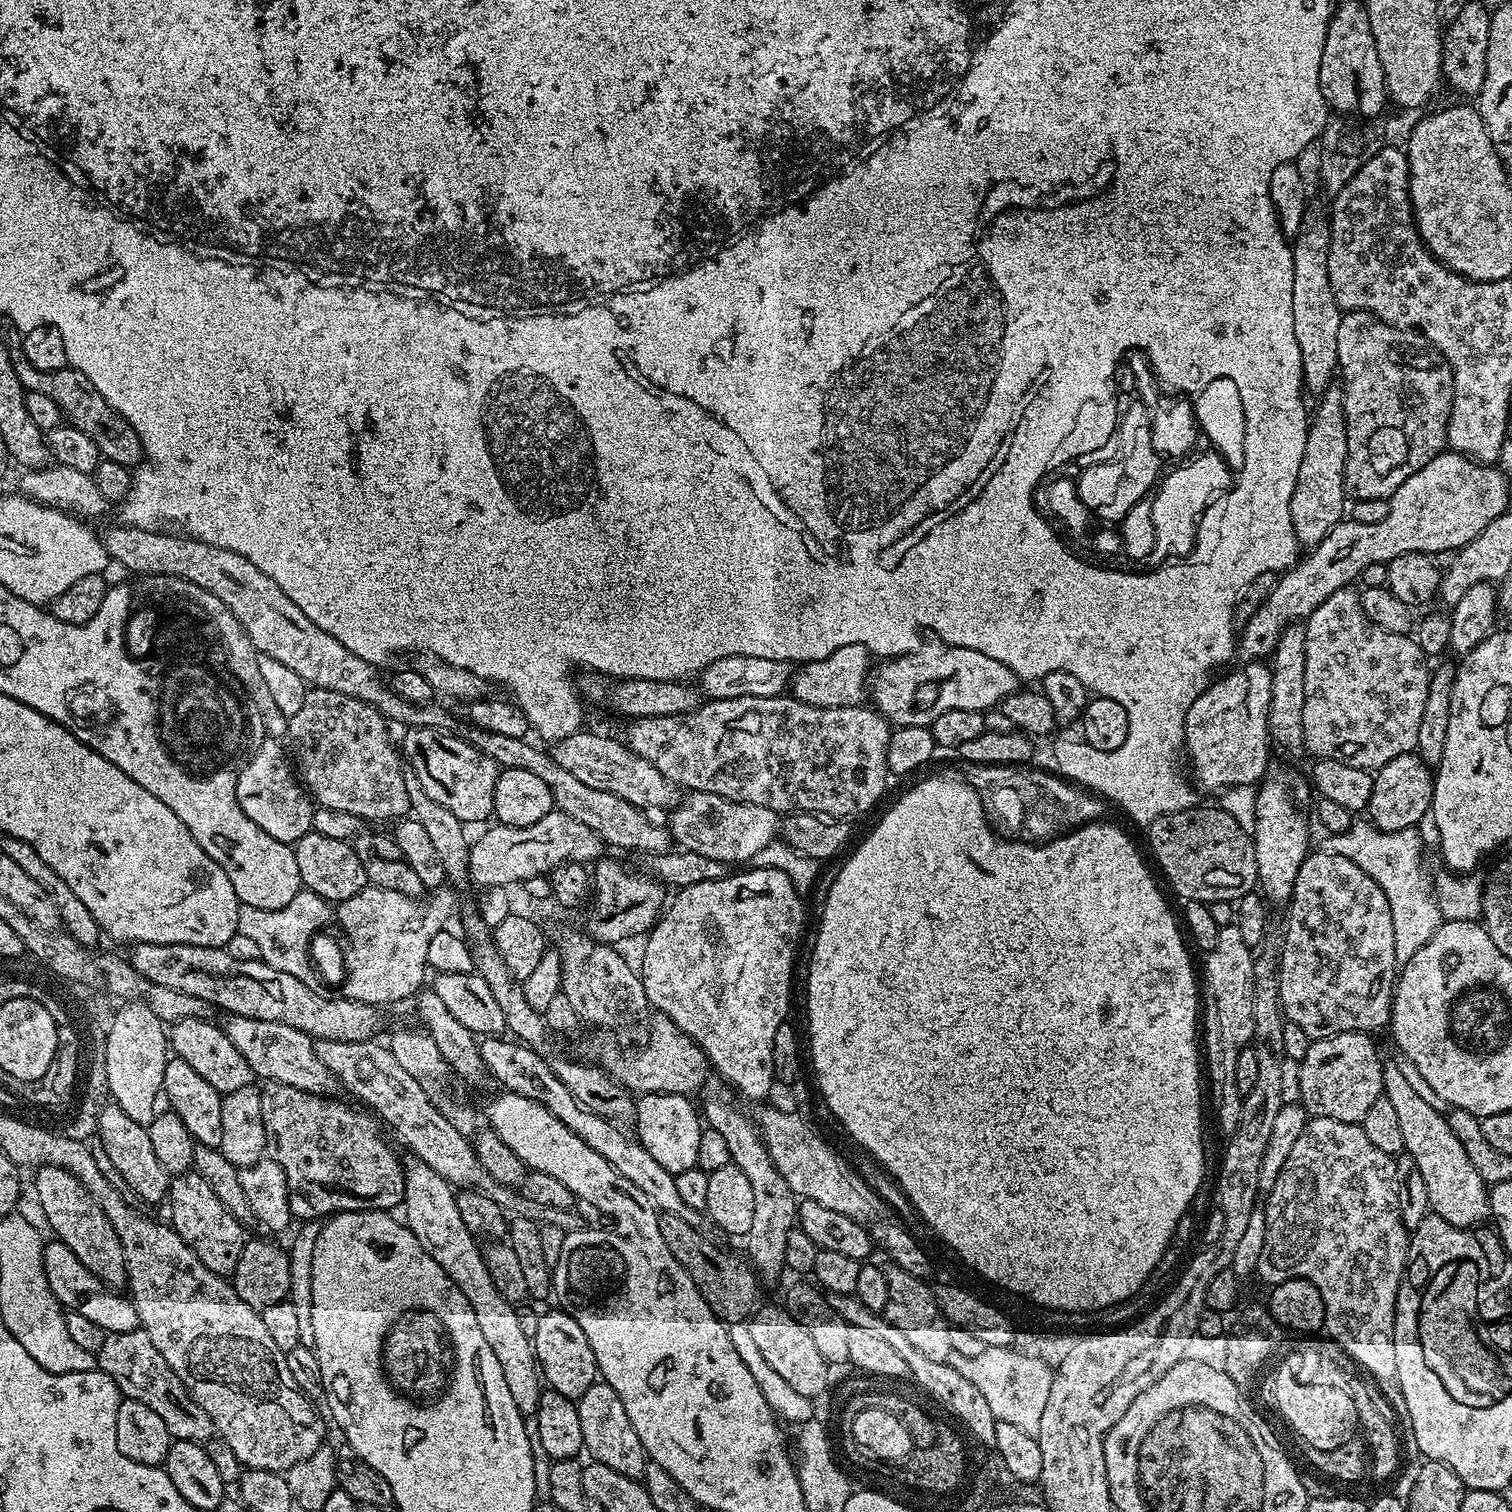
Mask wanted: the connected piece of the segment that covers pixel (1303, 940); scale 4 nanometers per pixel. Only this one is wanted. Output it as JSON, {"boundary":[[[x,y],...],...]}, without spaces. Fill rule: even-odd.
{"boundary":[[[1312,850],[1302,862],[1302,870],[1298,870],[1298,878],[1294,878],[1294,890],[1286,911],[1288,911],[1288,933],[1284,936],[1284,945],[1278,948],[1280,1008],[1284,1012],[1285,1021],[1300,1027],[1312,1041],[1347,1032],[1372,1034],[1375,1033],[1375,1028],[1380,1028],[1383,1024],[1385,1027],[1392,1019],[1392,997],[1396,991],[1398,961],[1394,954],[1394,922],[1390,914],[1390,902],[1386,902],[1386,894],[1382,894],[1378,882],[1374,882],[1374,878],[1370,878],[1370,874],[1366,874],[1366,870],[1362,870],[1362,866],[1354,866],[1354,862],[1350,862],[1350,858],[1342,858],[1342,854]]]}

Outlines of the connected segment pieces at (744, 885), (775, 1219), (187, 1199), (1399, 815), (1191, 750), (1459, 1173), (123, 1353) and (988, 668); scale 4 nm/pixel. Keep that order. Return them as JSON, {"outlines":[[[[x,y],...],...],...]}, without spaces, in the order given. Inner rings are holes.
{"outlines":[[[[749,867],[747,870],[736,870],[720,880],[698,882],[694,886],[686,886],[675,893],[672,901],[667,901],[662,915],[647,933],[644,944],[644,957],[638,963],[638,975],[644,987],[644,998],[649,1005],[657,1008],[657,1013],[663,1014],[667,1020],[674,1022],[678,1030],[682,1030],[695,1044],[704,1051],[708,1063],[728,1084],[733,1084],[744,1096],[752,1100],[760,1100],[774,1087],[774,1034],[785,1024],[788,1017],[788,1003],[792,1000],[792,963],[796,960],[796,943],[800,940],[800,927],[804,924],[804,904],[801,893],[790,882],[782,870],[773,868]],[[720,916],[720,944],[712,941],[712,932],[708,929],[708,919]]],[[[716,1100],[710,1101],[705,1108],[702,1108],[702,1116],[707,1127],[718,1130],[723,1135],[731,1163],[736,1164],[738,1170],[742,1170],[742,1174],[746,1174],[746,1179],[749,1180],[754,1193],[754,1218],[746,1237],[747,1259],[761,1281],[776,1280],[786,1272],[784,1266],[786,1234],[790,1229],[797,1227],[798,1198],[790,1190],[790,1186],[786,1186],[786,1178],[782,1178],[782,1174],[778,1174],[778,1170],[762,1142],[760,1131],[756,1129],[755,1123],[749,1117],[747,1120],[738,1109],[731,1108],[728,1104],[719,1104]]],[[[195,1170],[186,1171],[171,1177],[166,1205],[172,1211],[170,1226],[184,1239],[186,1246],[216,1276],[231,1277],[238,1266],[238,1258],[242,1258],[242,1250],[246,1243],[245,1225],[222,1204],[222,1199],[214,1194],[210,1182]]],[[[1415,751],[1402,754],[1373,775],[1370,802],[1366,809],[1367,819],[1383,832],[1417,827],[1420,819],[1429,815],[1432,807],[1434,772],[1430,765]]],[[[1244,662],[1239,665],[1241,668],[1237,672],[1228,672],[1220,681],[1209,683],[1208,689],[1196,699],[1194,706],[1190,706],[1190,710],[1186,714],[1186,722],[1184,723],[1184,746],[1187,755],[1192,755],[1192,768],[1196,771],[1195,783],[1201,784],[1204,788],[1216,788],[1215,790],[1223,790],[1242,786],[1243,784],[1255,785],[1257,782],[1265,779],[1268,768],[1268,744],[1270,745],[1270,737],[1268,734],[1268,711],[1270,710],[1270,690],[1272,686],[1272,670],[1267,663],[1264,662]]],[[[1395,1062],[1384,1065],[1384,1094],[1394,1106],[1398,1114],[1404,1139],[1404,1152],[1418,1162],[1418,1170],[1422,1170],[1422,1178],[1426,1181],[1428,1207],[1435,1215],[1456,1228],[1475,1229],[1490,1216],[1490,1188],[1485,1184],[1482,1174],[1470,1162],[1466,1150],[1462,1150],[1462,1142],[1458,1142],[1454,1130],[1450,1130],[1448,1117],[1439,1112],[1430,1102],[1418,1098],[1414,1090],[1410,1090],[1410,1082],[1402,1078],[1402,1070],[1398,1070]]],[[[144,1331],[107,1333],[95,1358],[99,1371],[105,1372],[116,1383],[121,1397],[142,1402],[142,1406],[150,1406],[150,1410],[154,1410],[154,1414],[166,1422],[166,1430],[170,1430],[175,1439],[197,1442],[213,1439],[210,1414],[206,1414],[206,1410],[192,1400],[178,1374],[170,1370],[170,1362],[158,1354],[154,1342],[150,1342]]],[[[932,642],[913,647],[903,656],[894,656],[875,665],[870,676],[870,700],[885,720],[896,726],[927,728],[946,710],[985,713],[995,709],[1011,692],[1017,691],[1018,678],[1002,662],[986,658],[978,650]]]]}

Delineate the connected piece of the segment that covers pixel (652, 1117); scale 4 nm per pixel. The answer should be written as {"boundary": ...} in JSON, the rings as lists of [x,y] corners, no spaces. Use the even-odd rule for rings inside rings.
{"boundary":[[[650,1092],[639,1097],[636,1104],[635,1139],[662,1166],[662,1170],[673,1176],[682,1170],[697,1167],[699,1138],[702,1131],[702,1116],[691,1104],[689,1097],[674,1092]]]}

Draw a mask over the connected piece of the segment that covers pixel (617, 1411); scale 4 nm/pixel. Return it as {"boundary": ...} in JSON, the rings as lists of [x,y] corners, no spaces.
{"boundary":[[[597,1382],[582,1394],[582,1398],[576,1401],[578,1410],[578,1422],[582,1422],[582,1442],[584,1452],[595,1463],[602,1466],[610,1466],[610,1470],[618,1470],[618,1474],[626,1474],[626,1478],[643,1481],[644,1472],[650,1463],[646,1450],[630,1426],[630,1418],[626,1414],[626,1406],[622,1406],[622,1398],[614,1394],[609,1384]]]}

